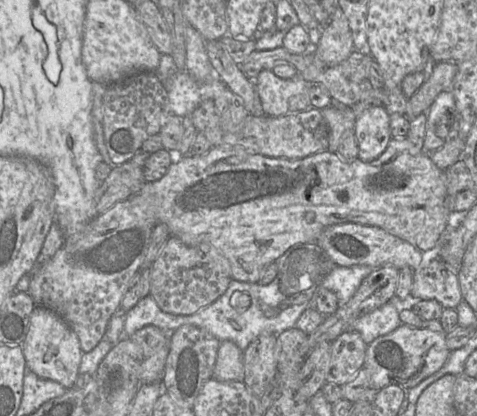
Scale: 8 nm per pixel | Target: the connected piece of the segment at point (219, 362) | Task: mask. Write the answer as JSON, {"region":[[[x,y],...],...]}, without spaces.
{"region":[[[228,340],[221,341],[212,378],[221,382],[243,380],[243,351],[235,343]]]}

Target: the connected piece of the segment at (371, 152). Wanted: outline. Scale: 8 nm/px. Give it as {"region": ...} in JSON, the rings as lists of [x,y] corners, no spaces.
{"region":[[[382,105],[364,109],[353,129],[358,143],[358,158],[363,162],[377,159],[386,150],[390,139],[390,115]]]}

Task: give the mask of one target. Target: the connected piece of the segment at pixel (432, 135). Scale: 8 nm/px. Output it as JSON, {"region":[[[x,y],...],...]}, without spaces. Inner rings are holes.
{"region":[[[451,90],[441,92],[427,111],[423,152],[432,154],[458,136],[459,114]]]}

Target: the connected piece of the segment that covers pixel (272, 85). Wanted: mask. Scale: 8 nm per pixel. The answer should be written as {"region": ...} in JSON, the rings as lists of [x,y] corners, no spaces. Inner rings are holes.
{"region":[[[270,70],[262,71],[254,80],[264,116],[281,117],[309,109],[312,84],[300,74],[281,79]]]}

